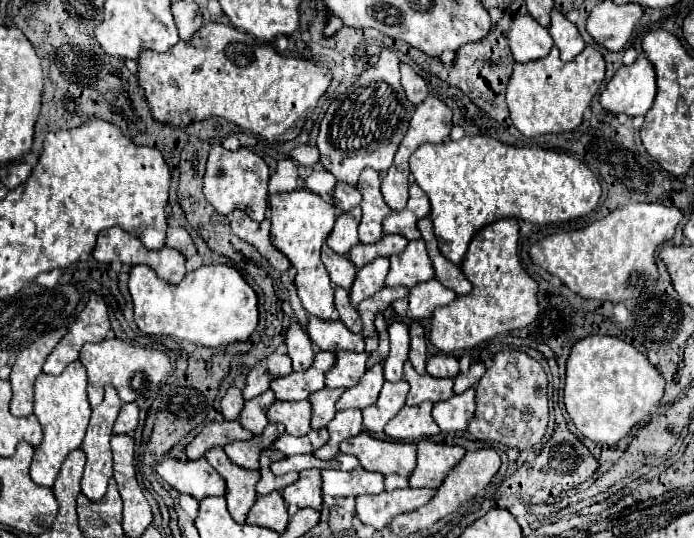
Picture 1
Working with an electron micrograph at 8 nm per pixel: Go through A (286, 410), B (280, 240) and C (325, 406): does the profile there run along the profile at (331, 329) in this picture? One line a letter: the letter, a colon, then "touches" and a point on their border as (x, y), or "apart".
A: apart
B: touches (320, 318)
C: apart

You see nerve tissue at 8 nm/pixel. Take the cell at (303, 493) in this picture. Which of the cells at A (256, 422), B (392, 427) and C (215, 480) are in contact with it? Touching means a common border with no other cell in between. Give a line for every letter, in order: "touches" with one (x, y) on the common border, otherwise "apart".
A: apart
B: apart
C: apart

